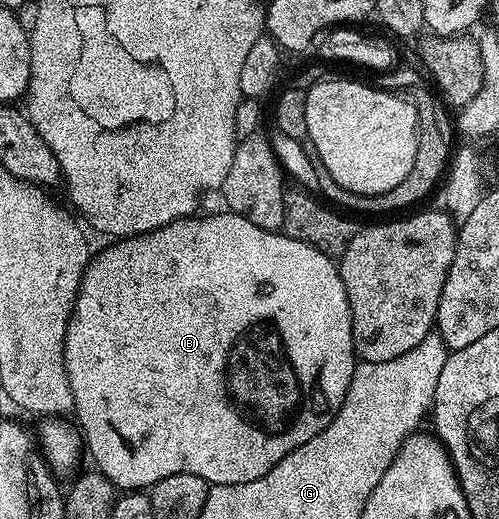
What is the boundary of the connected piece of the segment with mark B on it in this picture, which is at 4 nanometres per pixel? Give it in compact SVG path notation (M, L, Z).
M223 214L176 219L170 225L147 231L144 235L121 238L97 259L95 256L84 269L80 297L72 310L64 338L64 364L66 375L70 377L72 411L82 432L83 446L88 446L96 462L93 464L113 487L125 492L150 489L162 481L162 477L170 477L174 473L194 473L194 477L202 477L210 485L258 481L258 477L270 473L282 457L294 453L298 445L306 445L306 441L322 433L322 429L336 419L338 409L342 409L346 401L358 356L350 301L346 297L346 285L340 276L337 260L317 247L292 239L280 231L262 229L246 217Z

